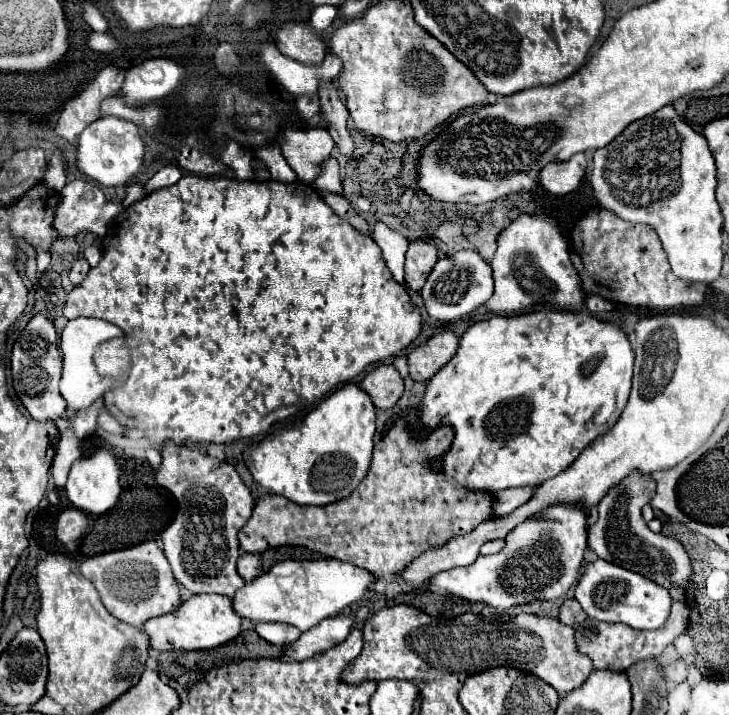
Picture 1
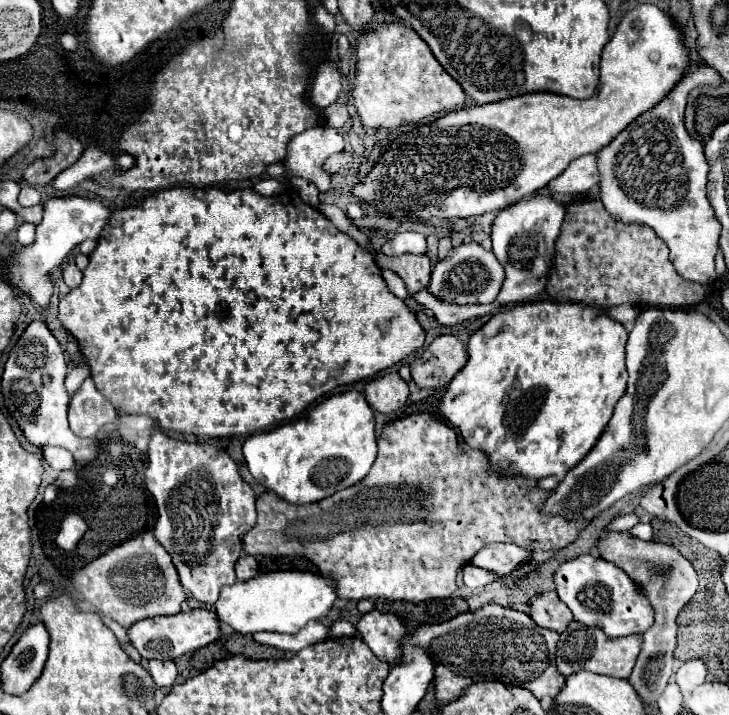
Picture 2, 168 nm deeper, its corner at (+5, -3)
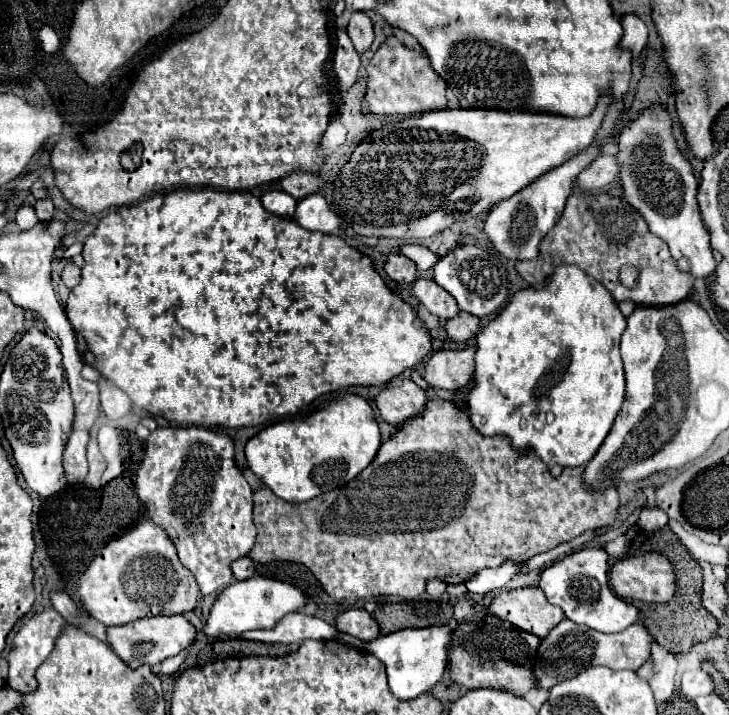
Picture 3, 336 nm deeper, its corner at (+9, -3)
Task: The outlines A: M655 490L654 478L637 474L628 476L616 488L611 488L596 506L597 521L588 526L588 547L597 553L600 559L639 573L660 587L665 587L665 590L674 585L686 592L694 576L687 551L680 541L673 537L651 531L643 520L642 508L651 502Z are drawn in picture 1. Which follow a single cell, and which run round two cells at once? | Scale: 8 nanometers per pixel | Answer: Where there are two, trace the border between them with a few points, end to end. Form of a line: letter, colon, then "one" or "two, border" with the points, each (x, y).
A: one

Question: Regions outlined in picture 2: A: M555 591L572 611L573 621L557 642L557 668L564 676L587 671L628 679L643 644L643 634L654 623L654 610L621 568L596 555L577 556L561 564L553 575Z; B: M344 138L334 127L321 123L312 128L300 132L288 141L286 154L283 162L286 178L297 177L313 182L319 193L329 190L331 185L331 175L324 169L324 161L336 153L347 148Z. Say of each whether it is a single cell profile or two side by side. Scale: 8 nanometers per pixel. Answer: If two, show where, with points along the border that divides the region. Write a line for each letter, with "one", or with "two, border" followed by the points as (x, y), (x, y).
A: two, border (573, 621), (576, 620), (585, 625), (599, 627), (612, 637), (634, 633), (642, 635)
B: one

